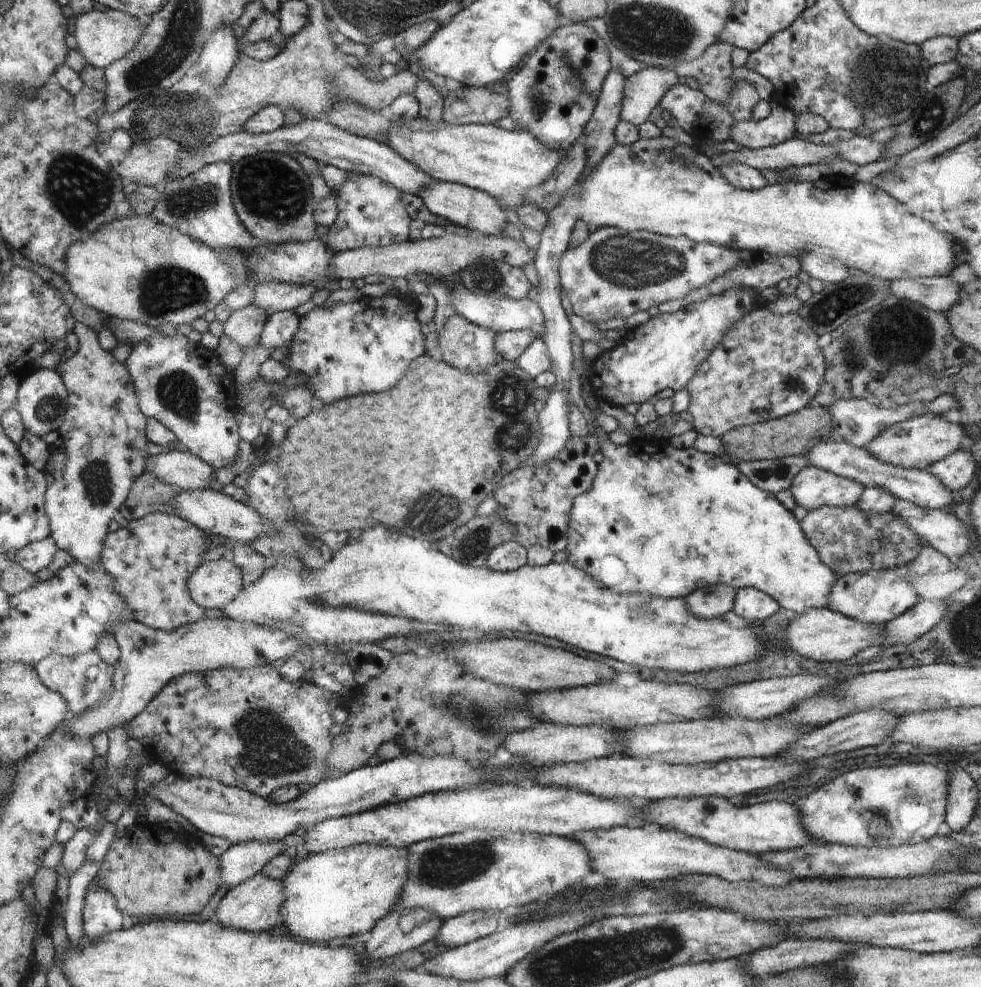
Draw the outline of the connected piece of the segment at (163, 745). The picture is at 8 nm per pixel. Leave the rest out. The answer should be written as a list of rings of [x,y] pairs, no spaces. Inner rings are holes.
[[[272,665],[256,666],[248,670],[223,668],[203,673],[185,674],[183,677],[172,681],[146,707],[146,710],[131,722],[128,728],[132,737],[140,740],[144,745],[146,744],[156,756],[162,758],[162,762],[166,766],[170,766],[172,770],[180,772],[182,776],[186,778],[210,777],[211,779],[222,781],[231,787],[240,787],[269,800],[270,793],[283,786],[313,786],[324,780],[324,778],[328,778],[329,762],[332,761],[330,760],[330,756],[332,756],[330,755],[330,750],[334,750],[334,742],[330,740],[330,732],[328,732],[330,726],[333,724],[329,714],[332,707],[336,707],[336,704],[329,702],[326,694],[320,688],[316,688],[314,682],[306,682],[303,679],[290,682],[289,679],[284,678]]]

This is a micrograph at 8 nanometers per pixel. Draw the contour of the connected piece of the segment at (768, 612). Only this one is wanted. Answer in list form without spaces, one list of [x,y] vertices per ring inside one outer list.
[[[752,587],[737,590],[736,601],[733,606],[734,614],[752,621],[760,620],[758,624],[778,612],[780,603],[770,595]]]

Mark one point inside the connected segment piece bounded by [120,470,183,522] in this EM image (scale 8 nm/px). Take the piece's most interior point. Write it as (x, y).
(150, 494)

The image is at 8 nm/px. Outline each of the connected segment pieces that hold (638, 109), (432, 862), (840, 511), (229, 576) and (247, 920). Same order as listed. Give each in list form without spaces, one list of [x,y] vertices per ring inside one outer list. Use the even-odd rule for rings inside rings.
[[[645,67],[624,79],[624,98],[619,117],[639,127],[659,106],[662,97],[678,84],[678,75],[664,67]]]
[[[465,829],[451,834],[417,842],[408,850],[409,878],[405,882],[398,908],[423,908],[432,911],[442,920],[457,917],[470,911],[501,912],[508,906],[522,907],[536,902],[540,896],[560,896],[580,885],[584,876],[592,872],[592,858],[584,846],[568,837],[539,835],[498,829]]]
[[[824,505],[799,513],[799,518],[805,537],[818,550],[821,561],[839,576],[906,566],[920,554],[924,545],[922,538],[908,523],[890,511],[881,515],[867,515],[857,505]]]
[[[233,557],[220,559],[219,561],[206,561],[189,582],[193,597],[204,608],[219,608],[223,612],[226,607],[238,598],[243,586],[243,572],[238,568]]]
[[[261,872],[256,873],[247,881],[241,882],[237,887],[229,888],[228,894],[223,898],[215,919],[220,924],[250,931],[253,933],[261,933],[274,928],[276,924],[281,922],[281,906],[285,902],[285,883],[278,879],[270,878]]]

